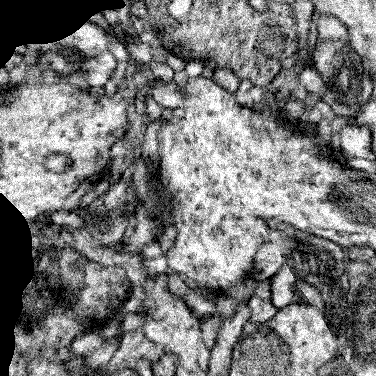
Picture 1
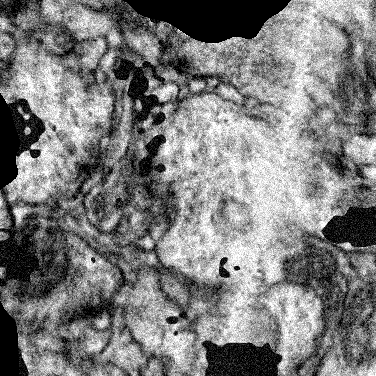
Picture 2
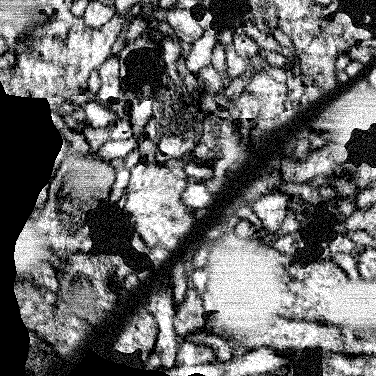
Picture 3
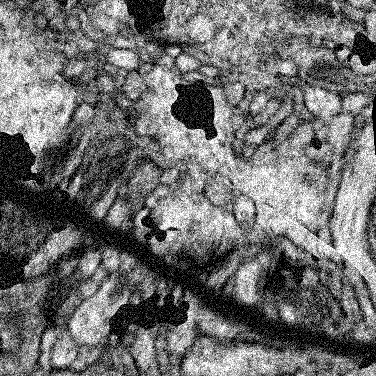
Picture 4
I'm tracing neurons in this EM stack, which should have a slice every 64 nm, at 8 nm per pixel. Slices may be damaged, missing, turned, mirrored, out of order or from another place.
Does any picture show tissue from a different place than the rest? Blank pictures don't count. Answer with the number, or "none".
none

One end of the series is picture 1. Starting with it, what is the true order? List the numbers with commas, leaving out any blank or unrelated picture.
1, 2, 4, 3

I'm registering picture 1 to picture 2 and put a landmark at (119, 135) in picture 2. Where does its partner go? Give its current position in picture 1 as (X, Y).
(134, 137)

